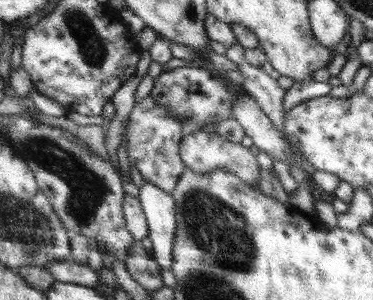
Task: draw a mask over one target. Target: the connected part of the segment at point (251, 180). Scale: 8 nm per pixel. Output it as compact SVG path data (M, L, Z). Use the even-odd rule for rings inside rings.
M201 128L191 135L183 137L179 155L184 166L196 175L204 176L204 174L210 174L210 172L222 168L222 170L234 174L244 184L260 184L260 169L256 156L251 153L250 149L244 148L241 144L226 142L220 138L214 128Z

